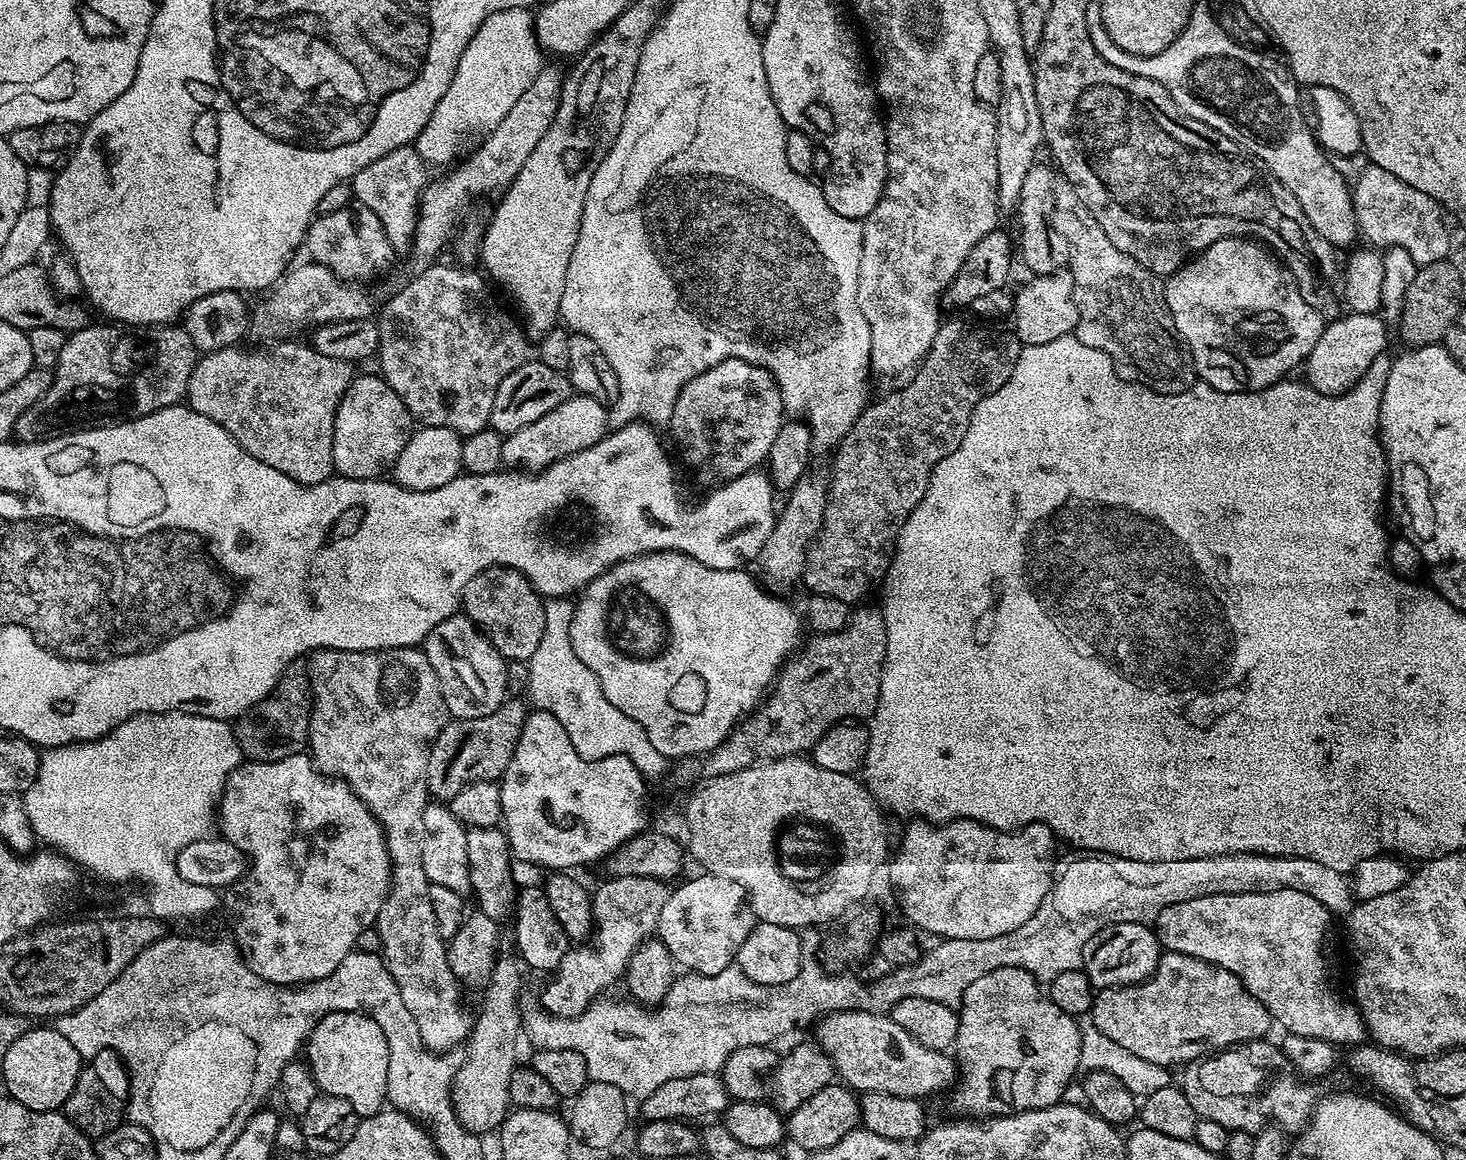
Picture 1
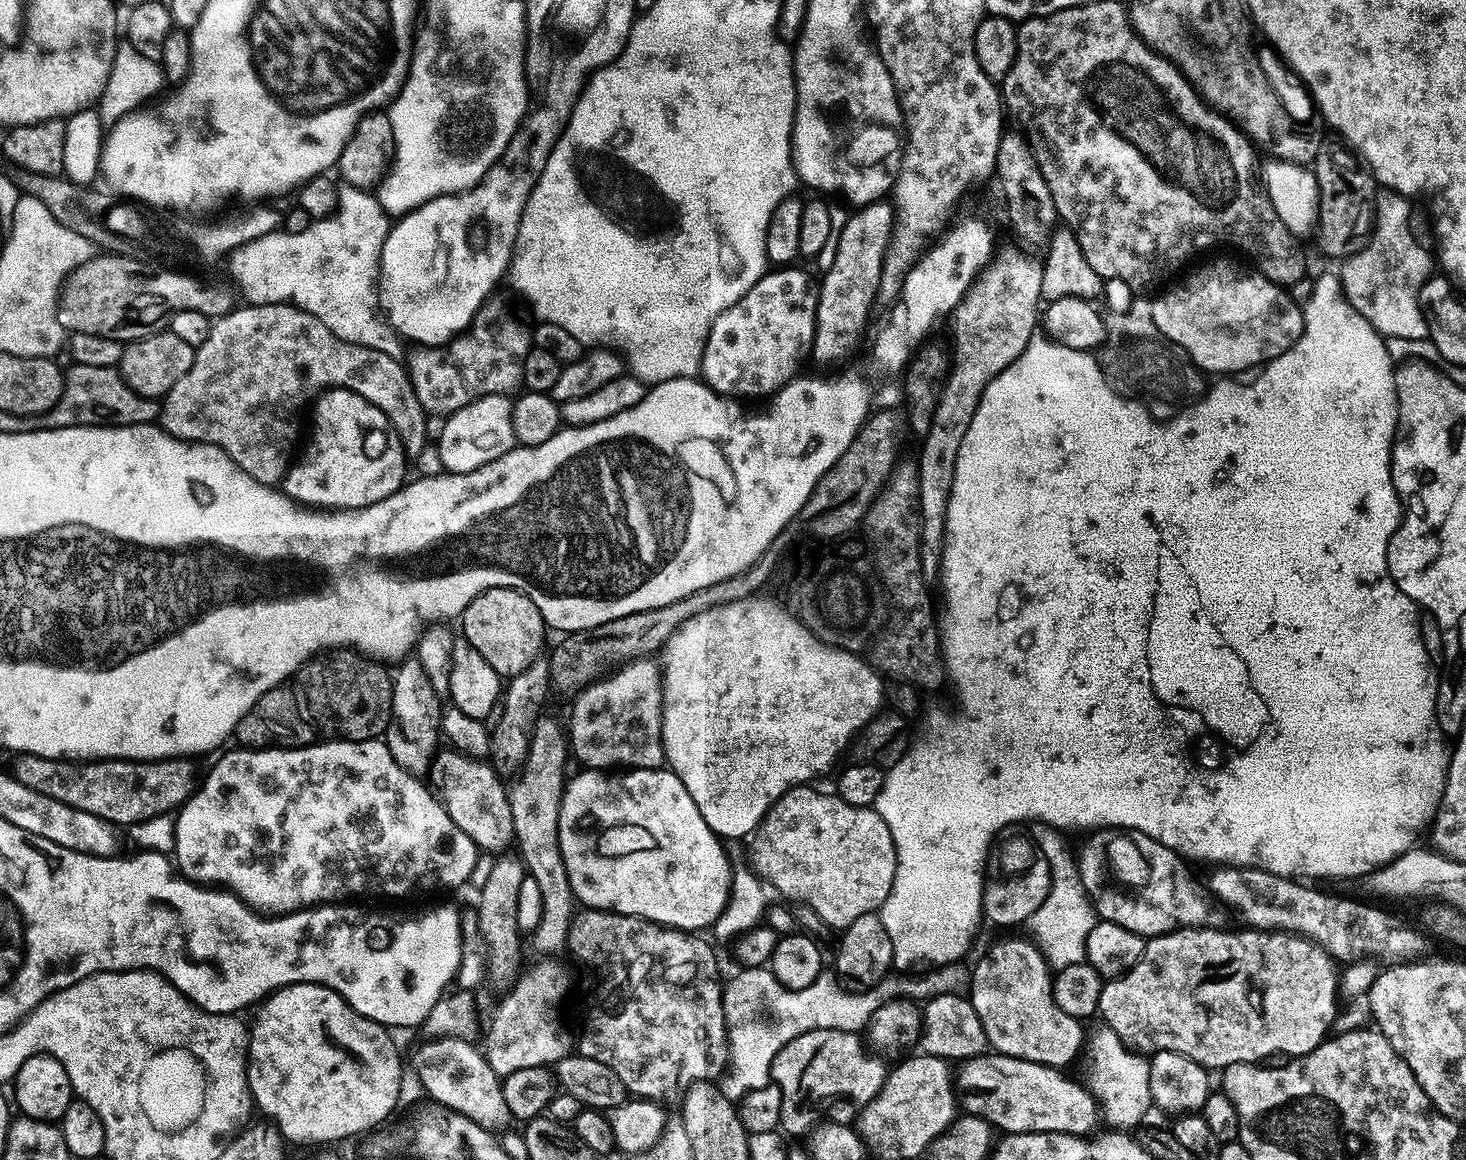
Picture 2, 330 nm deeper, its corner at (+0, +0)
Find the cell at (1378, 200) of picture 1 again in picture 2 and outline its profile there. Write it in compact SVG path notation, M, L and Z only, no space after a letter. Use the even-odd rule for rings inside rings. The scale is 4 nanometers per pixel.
M1383 208L1375 217L1369 244L1361 252L1353 251L1341 263L1345 264L1338 269L1340 286L1345 300L1366 317L1381 336L1423 341L1428 334L1428 324L1420 306L1420 288L1433 275L1434 256L1412 237L1408 220L1402 213Z

